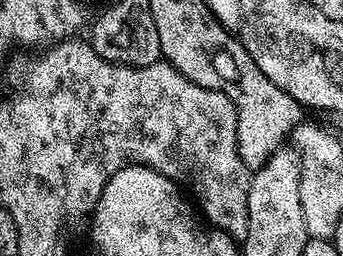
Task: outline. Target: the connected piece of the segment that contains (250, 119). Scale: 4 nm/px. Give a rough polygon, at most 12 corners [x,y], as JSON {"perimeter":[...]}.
{"perimeter":[[261,70],[232,102],[238,156],[252,172],[305,121]]}

